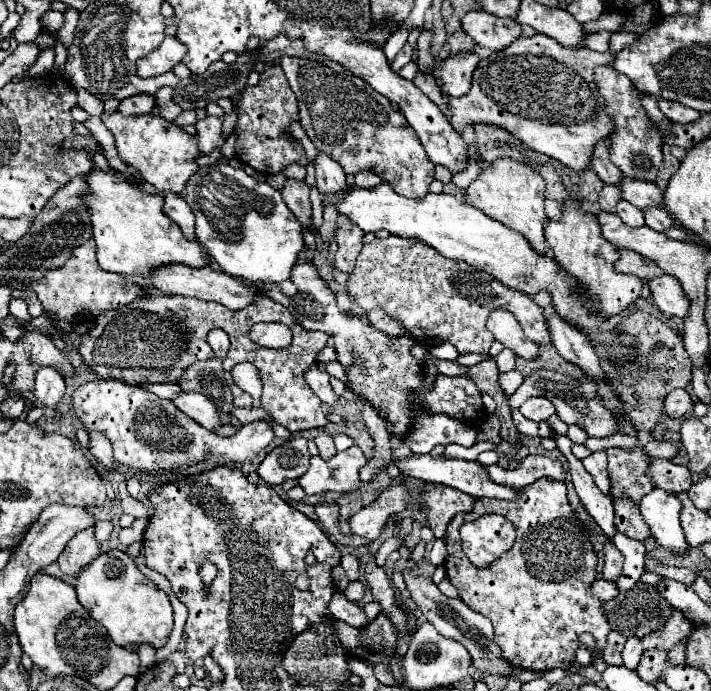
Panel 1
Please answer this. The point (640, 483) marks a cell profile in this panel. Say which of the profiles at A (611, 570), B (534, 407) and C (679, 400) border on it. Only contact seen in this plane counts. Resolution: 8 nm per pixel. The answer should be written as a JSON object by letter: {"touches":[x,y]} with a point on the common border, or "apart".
{"A":"apart","B":"apart","C":"apart"}

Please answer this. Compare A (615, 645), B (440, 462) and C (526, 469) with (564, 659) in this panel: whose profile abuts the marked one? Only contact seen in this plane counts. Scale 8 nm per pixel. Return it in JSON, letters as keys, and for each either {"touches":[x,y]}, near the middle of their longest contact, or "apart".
{"A":{"touches":[605,641]},"B":{"touches":[497,498]},"C":{"touches":[540,479]}}

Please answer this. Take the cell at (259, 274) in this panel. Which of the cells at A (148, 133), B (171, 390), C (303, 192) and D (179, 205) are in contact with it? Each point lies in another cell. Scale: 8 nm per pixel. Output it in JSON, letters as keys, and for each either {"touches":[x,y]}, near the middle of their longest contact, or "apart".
{"A":{"touches":[187,181]},"B":"apart","C":{"touches":[289,209]},"D":{"touches":[193,214]}}

